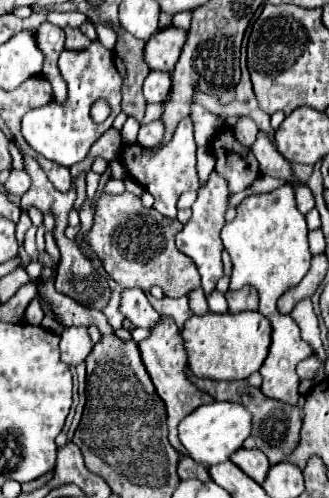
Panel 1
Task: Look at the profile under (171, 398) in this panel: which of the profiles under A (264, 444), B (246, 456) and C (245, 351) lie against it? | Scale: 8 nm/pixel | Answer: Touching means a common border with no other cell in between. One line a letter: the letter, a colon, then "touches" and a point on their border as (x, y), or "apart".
A: touches (199, 388)
B: apart
C: touches (185, 351)

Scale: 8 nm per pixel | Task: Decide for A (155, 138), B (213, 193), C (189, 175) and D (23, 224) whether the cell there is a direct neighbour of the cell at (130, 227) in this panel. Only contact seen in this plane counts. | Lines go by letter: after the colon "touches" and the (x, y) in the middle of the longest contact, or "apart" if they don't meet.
A: apart
B: touches (187, 255)
C: touches (163, 214)
D: apart

